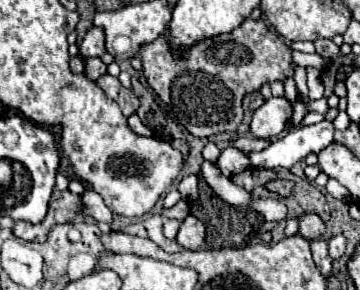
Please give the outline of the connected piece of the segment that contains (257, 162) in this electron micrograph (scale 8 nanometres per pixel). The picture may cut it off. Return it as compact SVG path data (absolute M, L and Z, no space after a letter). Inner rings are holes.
M320 121L316 125L302 125L300 129L290 129L276 141L272 141L264 151L248 153L250 167L258 169L290 169L300 159L310 153L320 153L334 141L332 121Z

